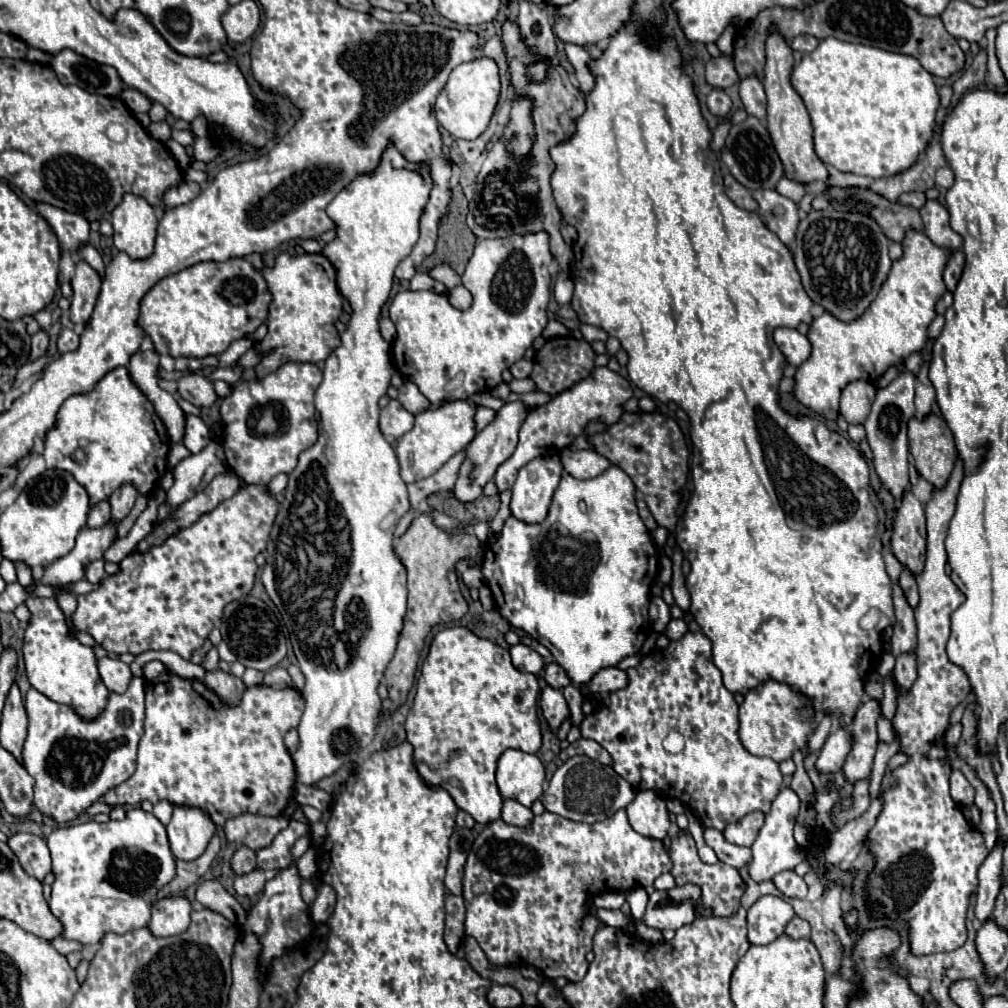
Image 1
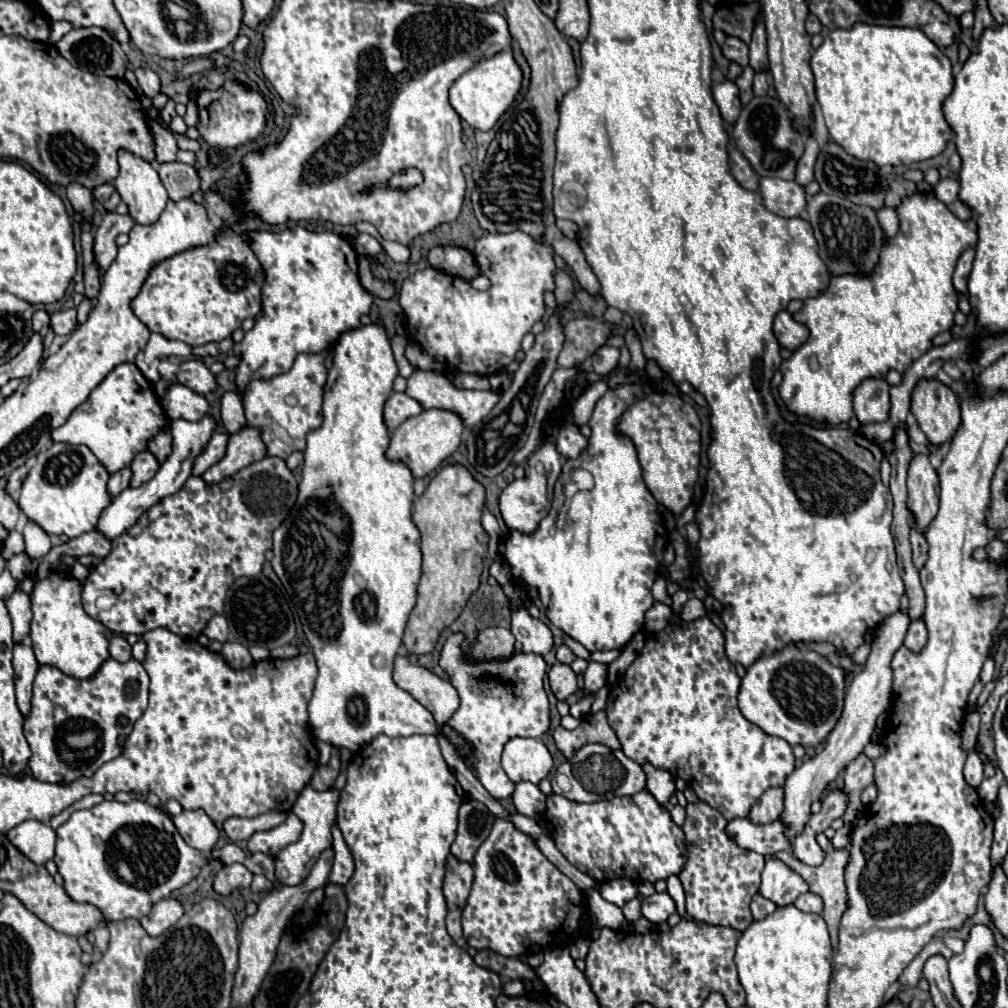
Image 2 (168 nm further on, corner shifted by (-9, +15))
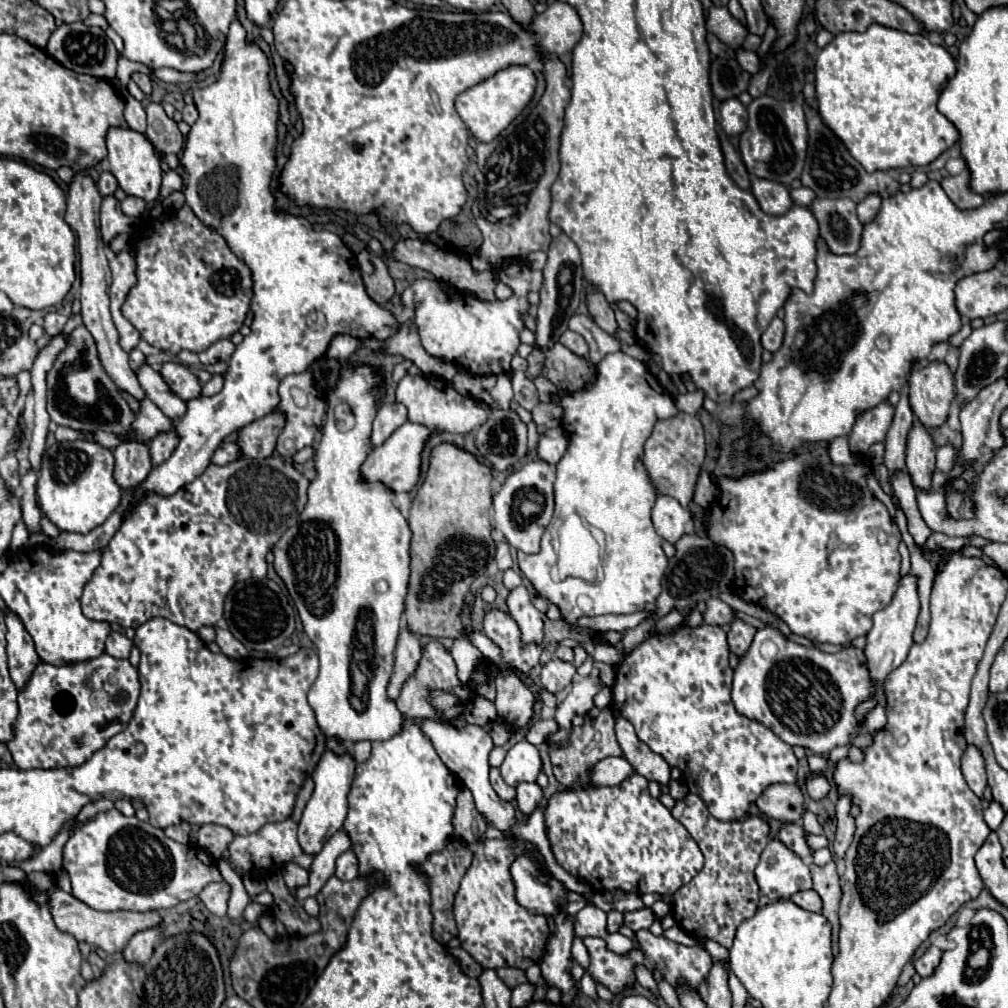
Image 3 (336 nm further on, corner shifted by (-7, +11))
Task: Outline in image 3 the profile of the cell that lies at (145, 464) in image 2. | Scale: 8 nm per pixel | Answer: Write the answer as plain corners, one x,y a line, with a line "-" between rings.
174,426
168,432
160,432
152,438
150,442
150,454
152,454
152,464
158,466
164,460
170,458
170,452
174,452
174,448
178,446
178,436
174,436

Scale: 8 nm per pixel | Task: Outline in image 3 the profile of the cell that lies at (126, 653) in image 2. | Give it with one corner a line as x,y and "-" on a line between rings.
112,632
106,640
106,654
114,656
114,658
128,658
130,648
132,648
132,642
120,632

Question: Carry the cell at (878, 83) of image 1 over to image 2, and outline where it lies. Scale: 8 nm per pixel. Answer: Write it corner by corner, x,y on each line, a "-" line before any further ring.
856,22
852,28
836,28
824,38
822,46
812,54
810,66
812,66
812,72
814,72
814,80
816,80
816,98
818,98
818,104
822,108
830,138
836,144
840,144
850,156
856,156
858,160
870,160
870,162
874,162
878,166
886,166
886,164
890,164
890,166
908,166
912,162
934,158
946,148
946,142
948,142
952,130
946,124
946,118
944,118
944,112
942,112
942,104
952,94
952,88
954,88
952,66
950,66
950,60
940,52
940,48
926,34
922,34
920,30
916,30
916,28
870,26
870,24
860,24
860,22

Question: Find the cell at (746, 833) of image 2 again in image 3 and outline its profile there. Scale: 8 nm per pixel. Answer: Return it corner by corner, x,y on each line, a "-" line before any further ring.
786,824
778,836
776,836
780,842
784,842
792,852
796,852
800,858
810,858
812,856
812,850
810,846
806,844
806,830
798,824

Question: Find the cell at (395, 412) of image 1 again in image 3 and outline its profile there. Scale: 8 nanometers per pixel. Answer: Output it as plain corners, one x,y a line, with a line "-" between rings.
400,402
394,404
380,404
378,414
374,418
372,434
370,434
370,444
380,446
398,426
402,426
408,420
406,406

